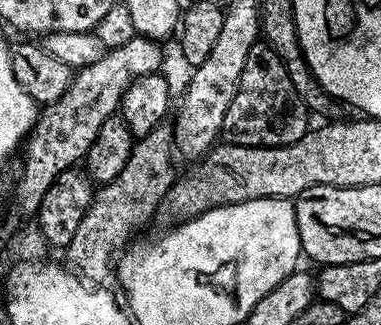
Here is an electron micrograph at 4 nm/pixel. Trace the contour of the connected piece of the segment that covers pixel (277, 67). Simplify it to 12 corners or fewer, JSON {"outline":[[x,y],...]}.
{"outline":[[268,43],[247,53],[221,130],[282,147],[310,130],[306,105]]}

